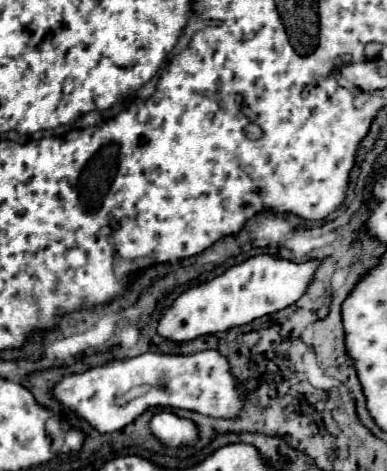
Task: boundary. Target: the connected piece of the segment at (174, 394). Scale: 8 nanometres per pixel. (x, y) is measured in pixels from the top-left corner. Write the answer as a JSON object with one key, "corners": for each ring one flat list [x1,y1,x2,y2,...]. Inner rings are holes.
{"corners":[[219,351,195,355,143,353,133,359,111,361,79,375,67,375,53,395,59,403,87,419,99,433,123,429,149,407,189,409,209,417,233,419,245,405,239,381,231,373,231,363]]}

